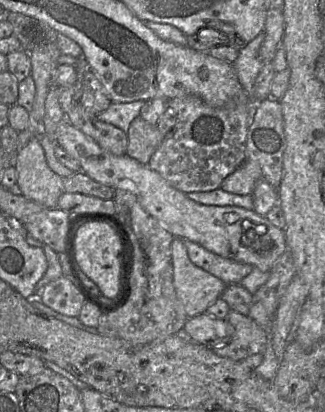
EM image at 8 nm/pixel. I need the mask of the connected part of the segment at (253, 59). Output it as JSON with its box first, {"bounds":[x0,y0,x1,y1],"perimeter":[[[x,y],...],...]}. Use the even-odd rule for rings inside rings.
{"bounds":[233,32,264,96],"perimeter":[[[261,32],[246,46],[239,49],[237,58],[233,62],[241,85],[251,96],[255,78],[263,66],[263,62],[259,56],[259,50],[264,40],[264,36],[264,32]]]}

